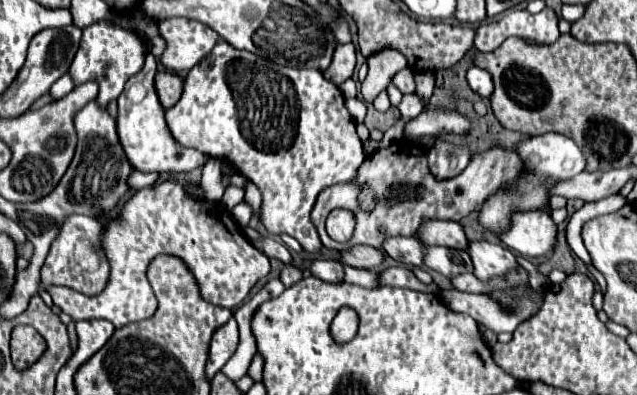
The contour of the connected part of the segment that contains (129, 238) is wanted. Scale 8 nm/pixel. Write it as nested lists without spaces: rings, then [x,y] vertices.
[[[156,181],[150,187],[138,189],[120,209],[116,219],[108,219],[102,227],[100,249],[110,263],[110,277],[106,289],[94,297],[72,291],[70,287],[50,285],[48,293],[56,307],[68,313],[74,321],[106,319],[116,329],[148,319],[156,313],[156,297],[148,283],[146,271],[154,257],[174,255],[182,257],[192,277],[198,283],[202,299],[212,305],[234,309],[240,305],[258,279],[270,273],[268,257],[258,251],[230,211],[222,203],[208,199],[194,199],[186,195],[184,187],[174,181]]]

